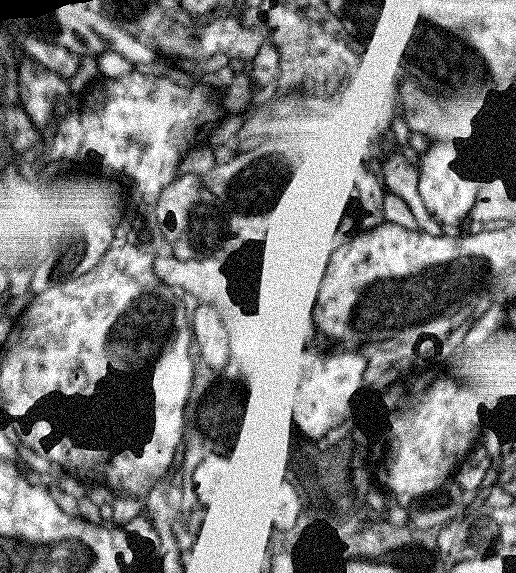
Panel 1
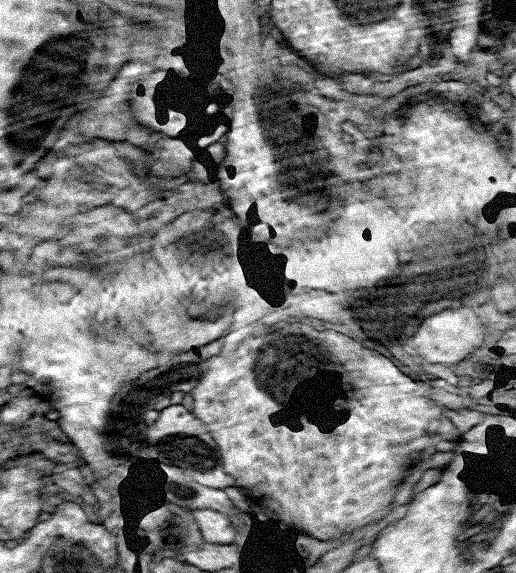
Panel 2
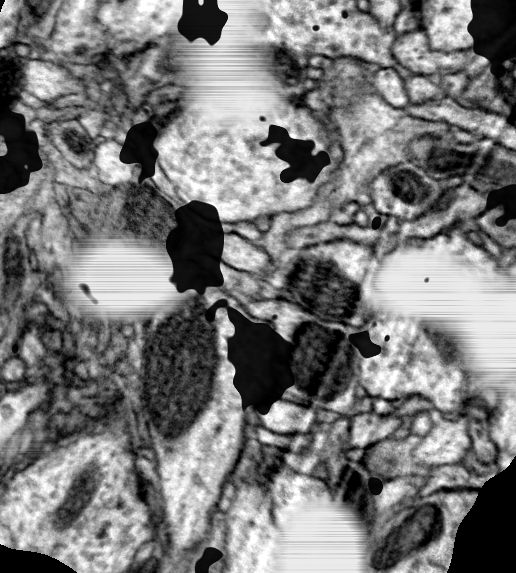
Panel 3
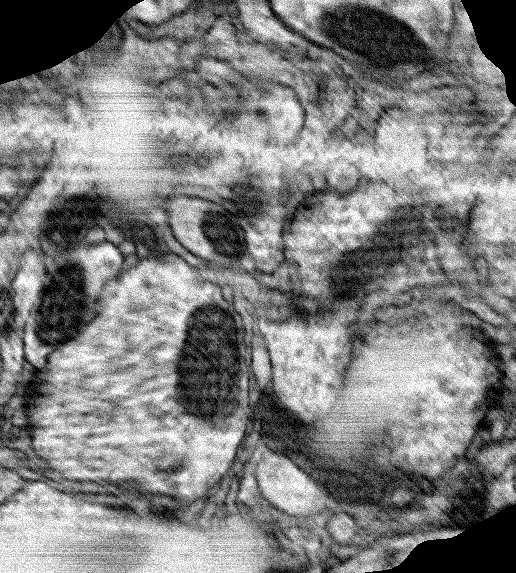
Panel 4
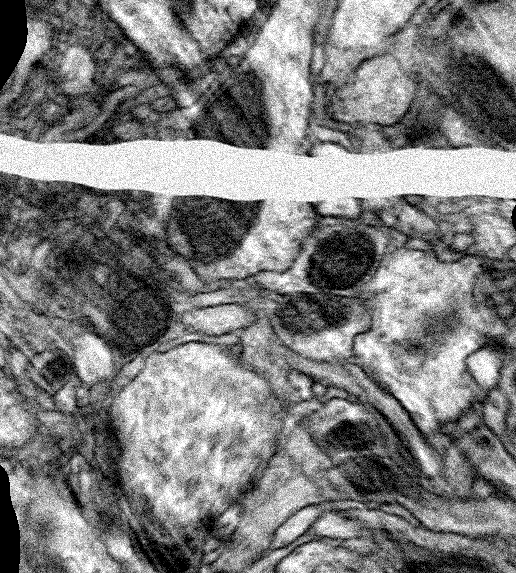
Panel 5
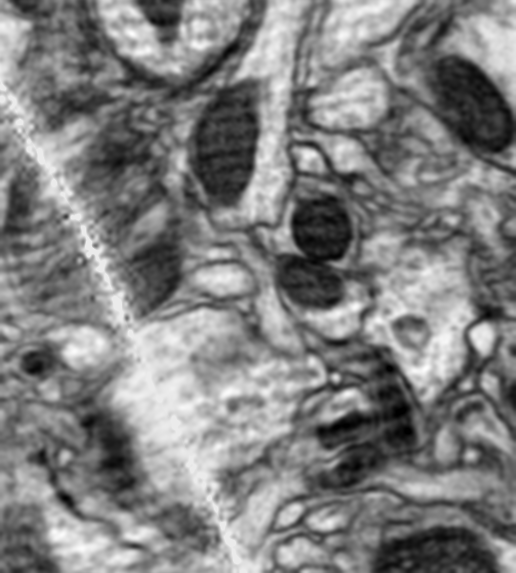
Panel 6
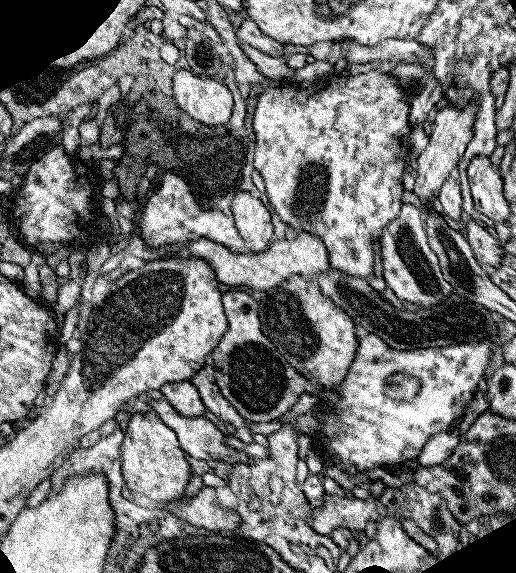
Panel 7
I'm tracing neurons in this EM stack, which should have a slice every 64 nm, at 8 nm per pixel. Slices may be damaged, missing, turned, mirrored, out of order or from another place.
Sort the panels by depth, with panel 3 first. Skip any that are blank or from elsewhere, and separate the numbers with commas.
3, 5, 6, 7, 1, 2, 4

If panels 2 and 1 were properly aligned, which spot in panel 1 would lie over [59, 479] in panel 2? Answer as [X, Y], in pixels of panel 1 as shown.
[12, 123]

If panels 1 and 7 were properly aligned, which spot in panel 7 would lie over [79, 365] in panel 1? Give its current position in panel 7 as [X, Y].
[347, 144]

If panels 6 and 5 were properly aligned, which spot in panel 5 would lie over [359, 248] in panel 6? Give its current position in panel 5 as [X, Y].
[374, 276]

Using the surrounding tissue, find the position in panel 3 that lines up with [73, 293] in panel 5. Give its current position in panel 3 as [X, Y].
[88, 217]

